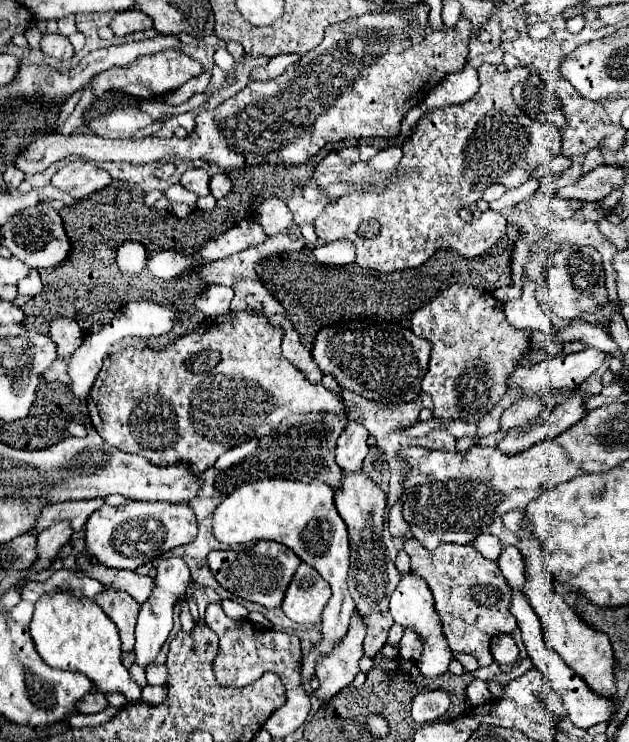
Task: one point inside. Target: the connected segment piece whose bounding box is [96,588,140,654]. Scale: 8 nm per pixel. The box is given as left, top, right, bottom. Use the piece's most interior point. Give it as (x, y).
(122, 610)

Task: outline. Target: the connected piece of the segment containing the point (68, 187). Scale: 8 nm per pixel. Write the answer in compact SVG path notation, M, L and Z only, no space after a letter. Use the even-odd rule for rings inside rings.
M76 160L70 162L67 166L58 170L52 178L54 186L68 192L72 198L80 200L90 196L92 192L108 186L112 182L110 174L92 162L82 162Z

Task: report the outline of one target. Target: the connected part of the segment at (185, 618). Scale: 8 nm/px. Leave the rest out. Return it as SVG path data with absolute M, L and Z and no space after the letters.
M184 596L180 598L180 622L182 622L184 632L190 632L194 628L194 620L192 620L192 614L190 614L190 608Z

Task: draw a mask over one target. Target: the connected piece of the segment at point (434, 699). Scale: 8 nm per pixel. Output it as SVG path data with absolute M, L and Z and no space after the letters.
M442 690L434 692L420 692L414 696L412 702L412 718L418 724L436 722L448 710L448 694Z

